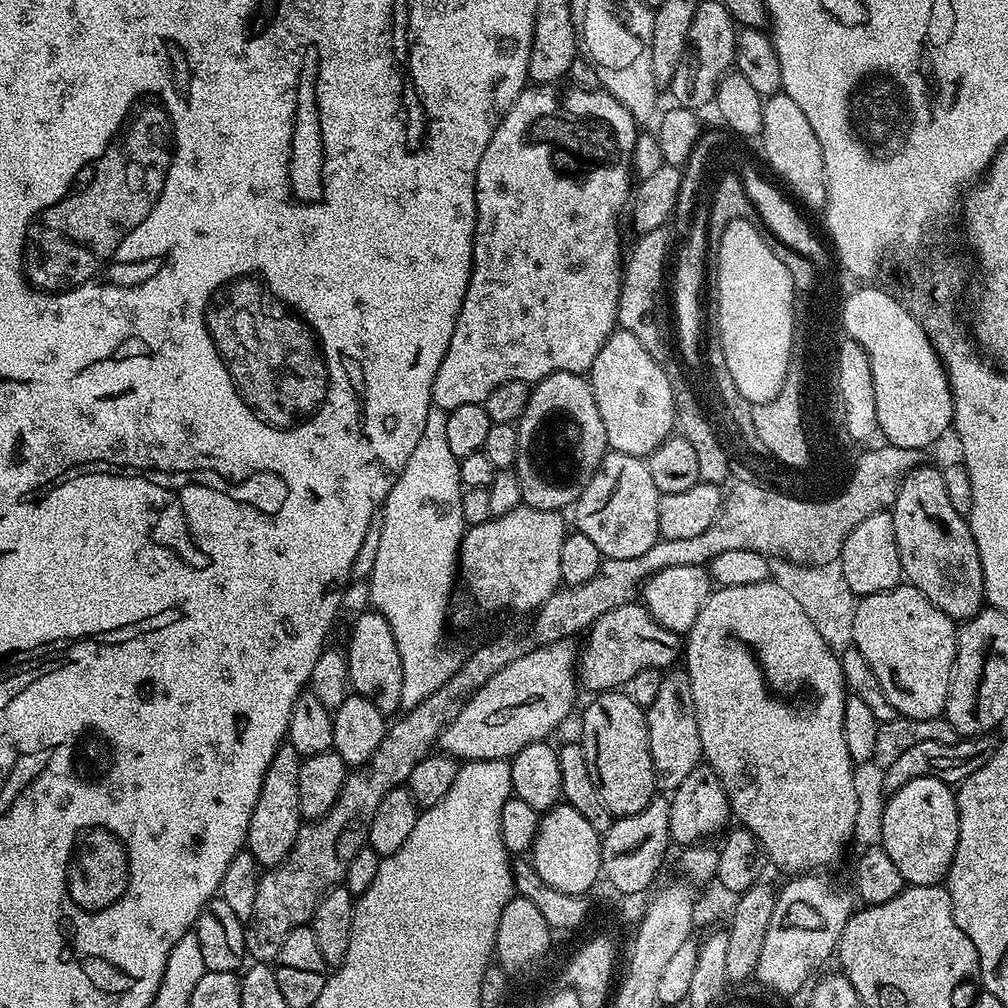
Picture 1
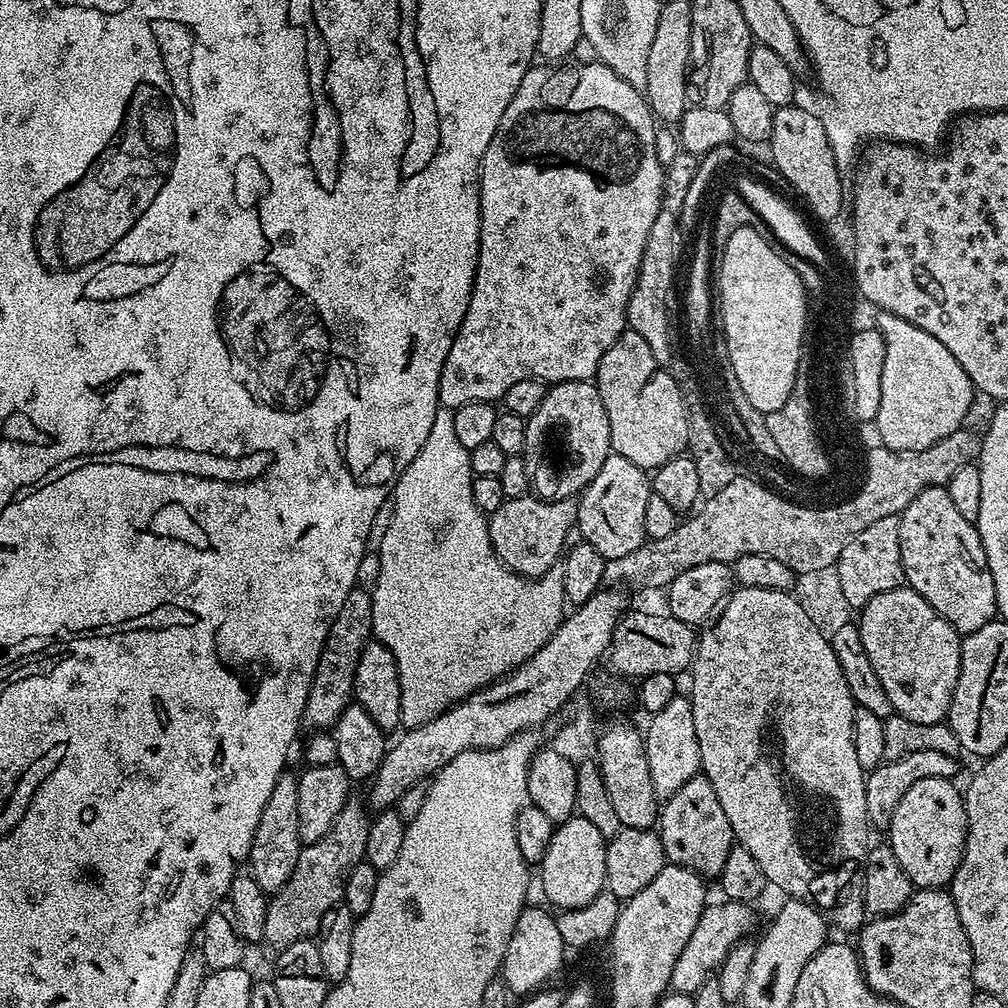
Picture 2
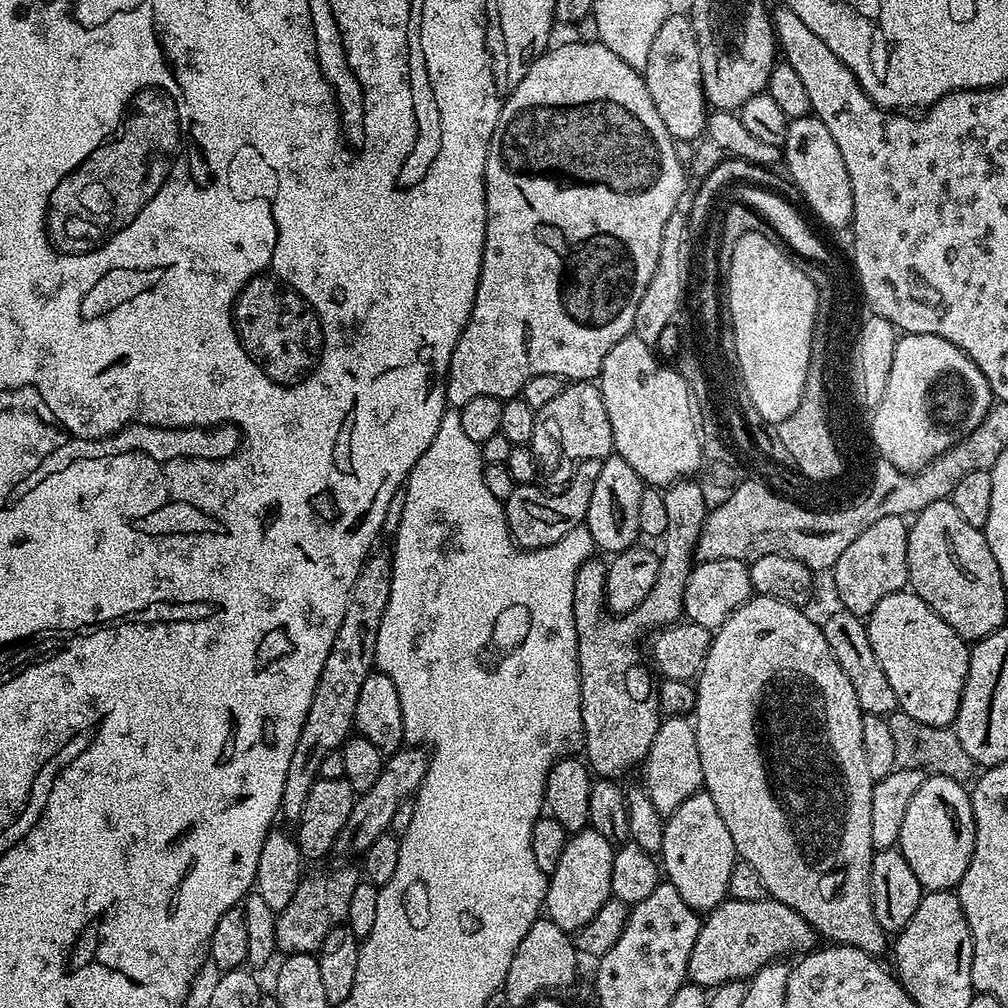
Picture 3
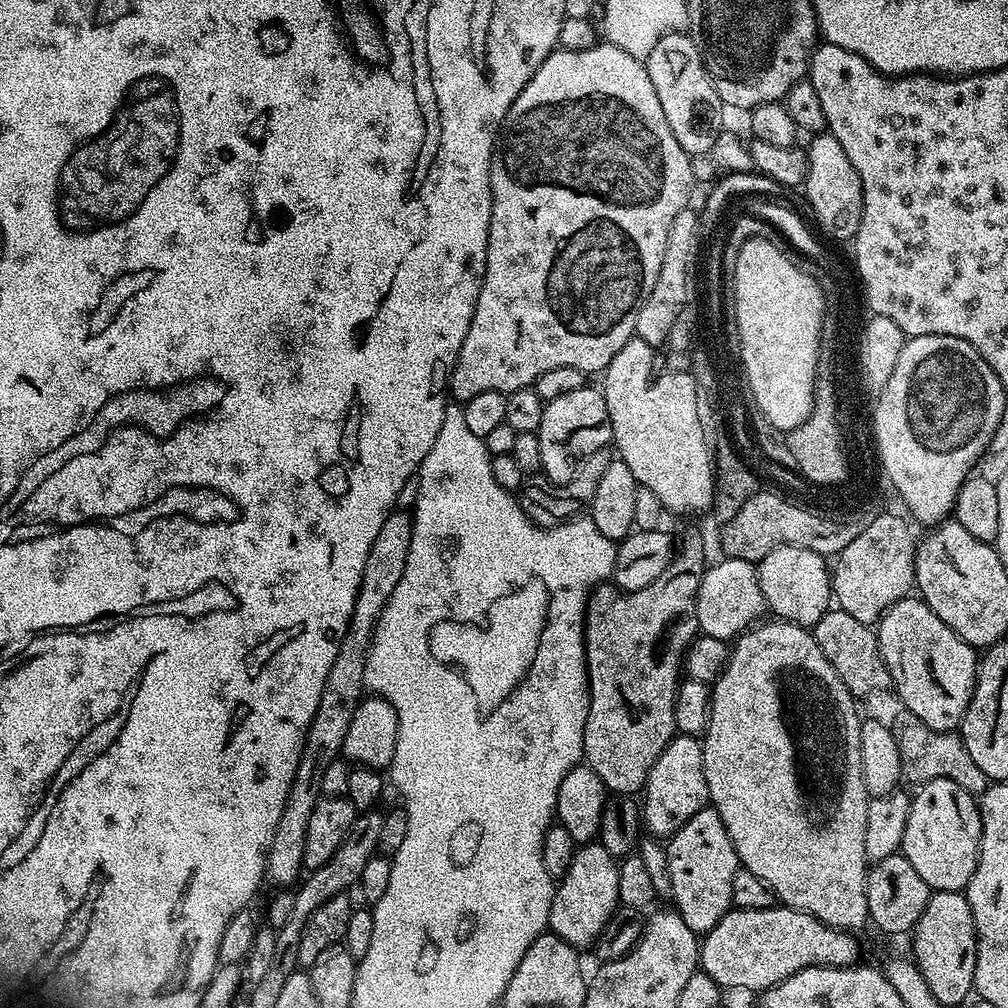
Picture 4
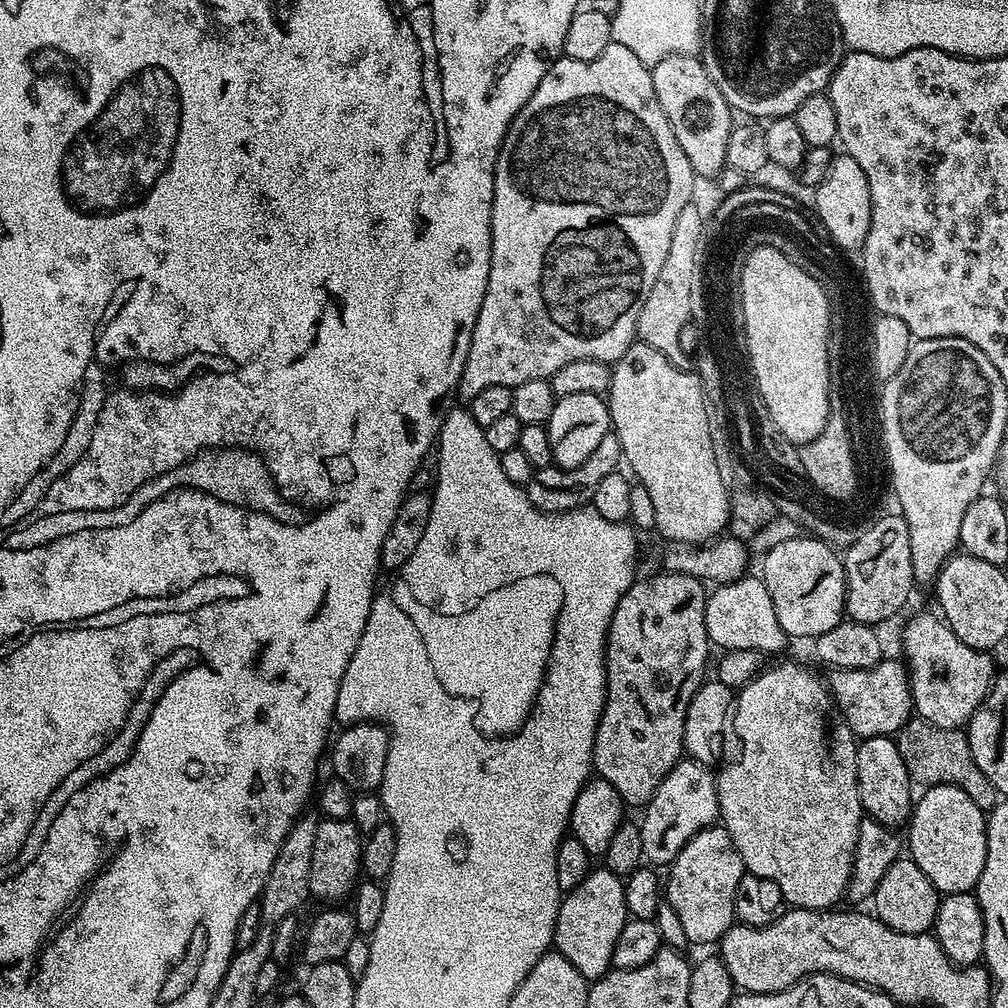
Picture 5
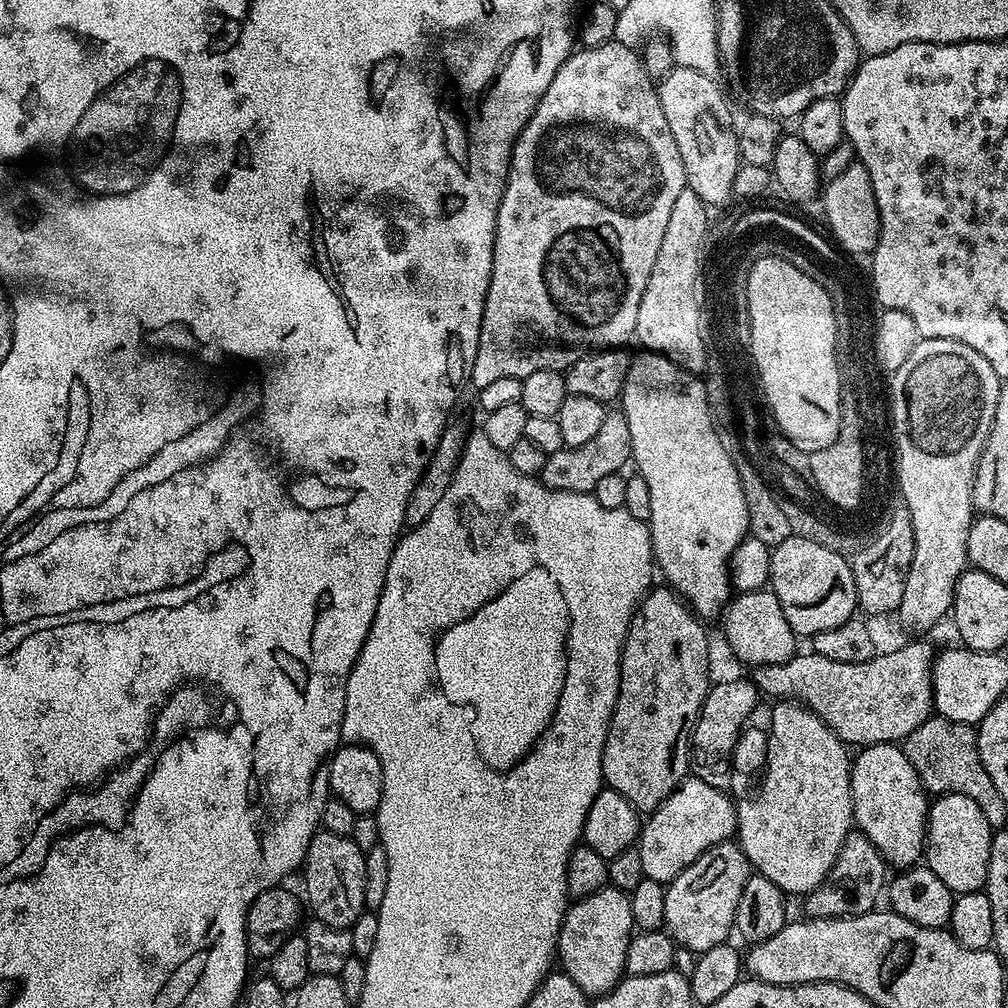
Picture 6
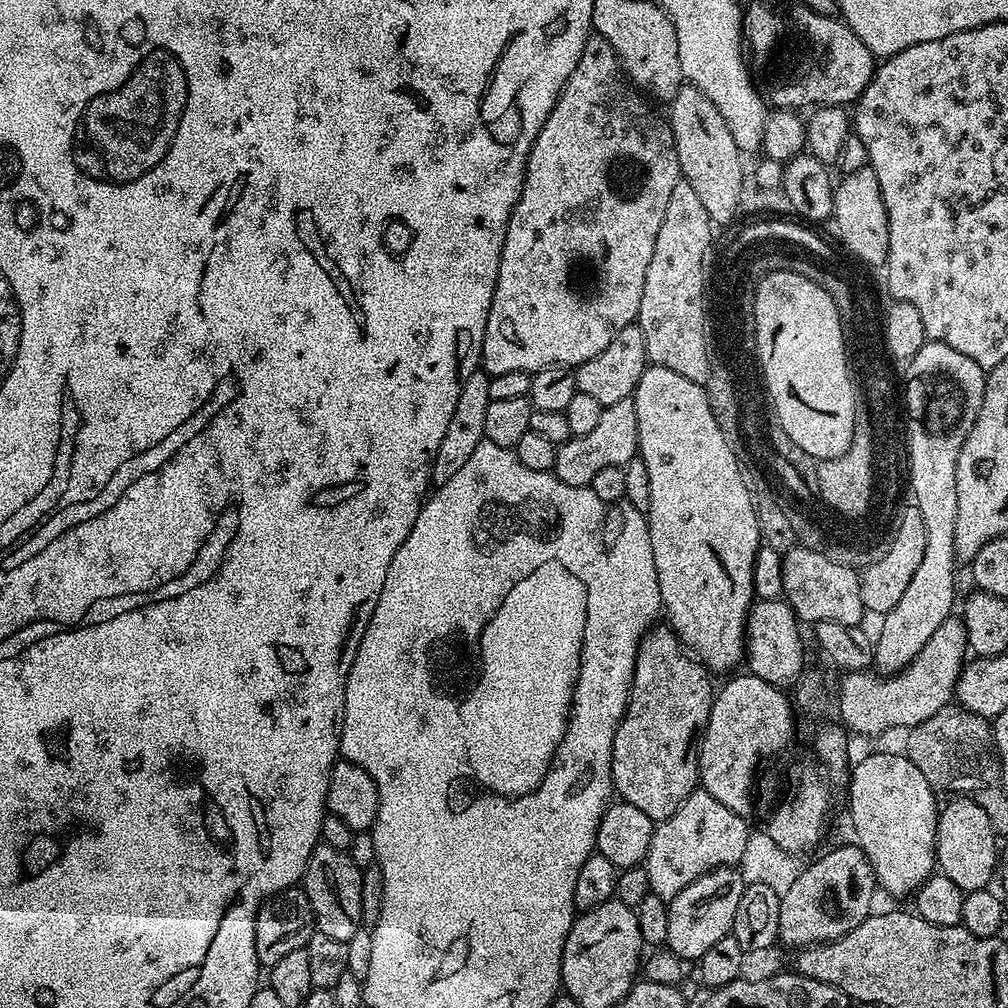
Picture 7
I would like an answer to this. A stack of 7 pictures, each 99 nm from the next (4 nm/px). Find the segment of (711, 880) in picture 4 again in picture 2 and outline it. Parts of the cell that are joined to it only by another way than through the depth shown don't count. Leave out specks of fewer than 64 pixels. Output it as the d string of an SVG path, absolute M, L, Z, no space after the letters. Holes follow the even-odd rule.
M702 774L690 778L690 782L686 782L678 794L663 801L658 817L658 835L664 847L664 855L671 863L680 864L705 878L719 877L734 843L722 802L718 802L714 786L710 786Z

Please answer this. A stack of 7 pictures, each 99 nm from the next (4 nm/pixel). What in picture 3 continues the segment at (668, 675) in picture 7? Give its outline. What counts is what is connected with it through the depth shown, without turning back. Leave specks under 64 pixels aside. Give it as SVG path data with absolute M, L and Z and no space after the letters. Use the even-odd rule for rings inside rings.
M685 478L683 480L676 481L675 484L668 485L663 489L664 501L666 502L666 530L662 537L662 543L664 543L664 552L660 556L660 569L658 570L658 578L654 582L654 586L650 590L650 594L646 594L646 598L642 598L642 602L633 610L628 612L625 616L618 616L609 614L606 611L606 605L604 603L604 591L606 590L606 574L608 573L608 565L602 559L593 558L582 562L582 566L578 570L578 574L574 574L574 626L576 627L576 649L578 650L578 666L580 667L580 709L582 710L582 726L584 727L582 733L582 739L584 739L584 752L586 757L586 763L593 773L600 778L620 778L623 772L628 772L632 767L639 765L641 761L647 757L650 746L654 742L654 734L658 734L658 726L662 719L662 713L660 710L660 703L656 697L656 689L658 687L657 681L652 681L654 672L647 663L646 665L640 661L640 639L647 637L649 634L668 627L669 624L677 623L684 616L684 595L686 594L686 582L690 578L692 569L694 567L694 557L696 554L696 543L698 538L702 534L702 526L704 520L708 517L709 507L706 501L702 498L702 490L704 488L700 485L699 479Z

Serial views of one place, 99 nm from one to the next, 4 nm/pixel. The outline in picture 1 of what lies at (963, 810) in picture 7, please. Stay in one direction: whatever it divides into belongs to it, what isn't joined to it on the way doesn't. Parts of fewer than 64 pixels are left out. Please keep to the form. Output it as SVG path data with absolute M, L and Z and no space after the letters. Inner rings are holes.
M936 774L919 776L887 799L880 816L879 847L890 854L909 885L940 884L947 877L958 846L958 806L953 785L942 782Z

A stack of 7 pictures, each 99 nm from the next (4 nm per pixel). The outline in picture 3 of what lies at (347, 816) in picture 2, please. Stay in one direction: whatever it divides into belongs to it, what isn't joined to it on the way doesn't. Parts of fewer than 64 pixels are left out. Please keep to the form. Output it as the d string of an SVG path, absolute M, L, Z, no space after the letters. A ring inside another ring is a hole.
M332 864L329 868L310 871L303 877L300 885L290 899L290 904L276 917L276 951L284 956L294 953L319 953L322 942L330 930L341 927L348 919L350 898L362 882L362 872L352 864Z

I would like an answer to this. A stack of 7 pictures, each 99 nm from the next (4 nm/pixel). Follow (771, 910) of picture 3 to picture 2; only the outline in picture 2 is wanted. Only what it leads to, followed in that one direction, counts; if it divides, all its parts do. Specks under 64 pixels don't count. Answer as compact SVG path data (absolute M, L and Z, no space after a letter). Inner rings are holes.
M721 899L720 904L709 903L704 909L702 918L698 918L698 926L694 926L694 934L690 934L690 942L682 954L678 954L678 962L674 962L671 991L694 994L719 969L720 963L730 954L732 948L747 941L756 924L753 905Z

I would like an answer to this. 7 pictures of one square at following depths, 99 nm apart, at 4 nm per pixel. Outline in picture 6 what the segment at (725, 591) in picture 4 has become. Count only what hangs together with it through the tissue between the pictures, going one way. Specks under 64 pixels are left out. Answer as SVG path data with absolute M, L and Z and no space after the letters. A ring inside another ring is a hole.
M771 590L733 595L723 609L723 620L724 640L729 650L747 666L778 664L797 655L797 634L790 630L790 622L786 622L786 614L782 614L782 602L778 602Z

